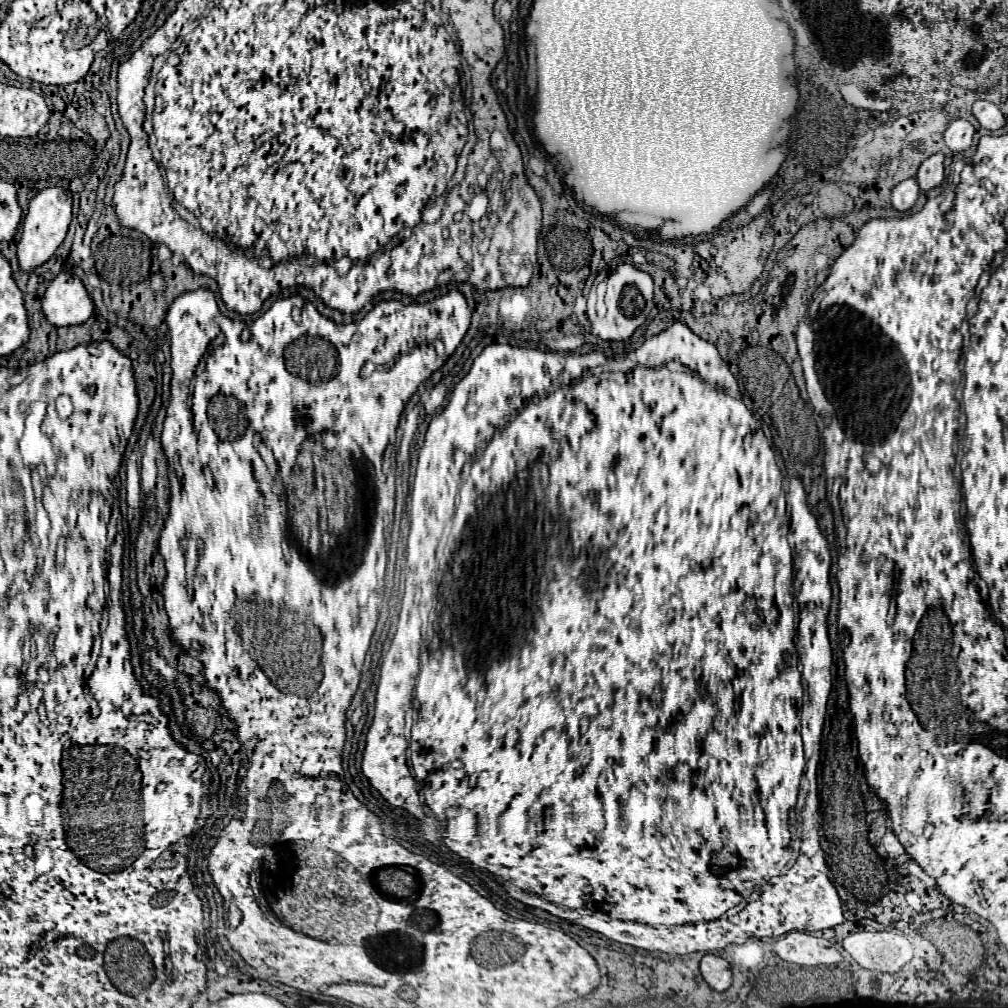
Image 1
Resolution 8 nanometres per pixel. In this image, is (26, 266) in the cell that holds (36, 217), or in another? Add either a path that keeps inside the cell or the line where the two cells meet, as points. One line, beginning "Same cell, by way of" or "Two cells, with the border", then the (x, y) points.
Same cell, by way of (25, 245)

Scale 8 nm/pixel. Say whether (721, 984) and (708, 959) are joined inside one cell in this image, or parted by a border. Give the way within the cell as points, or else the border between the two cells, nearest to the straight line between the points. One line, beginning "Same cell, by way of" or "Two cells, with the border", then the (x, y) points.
Same cell, by way of (713, 973)

